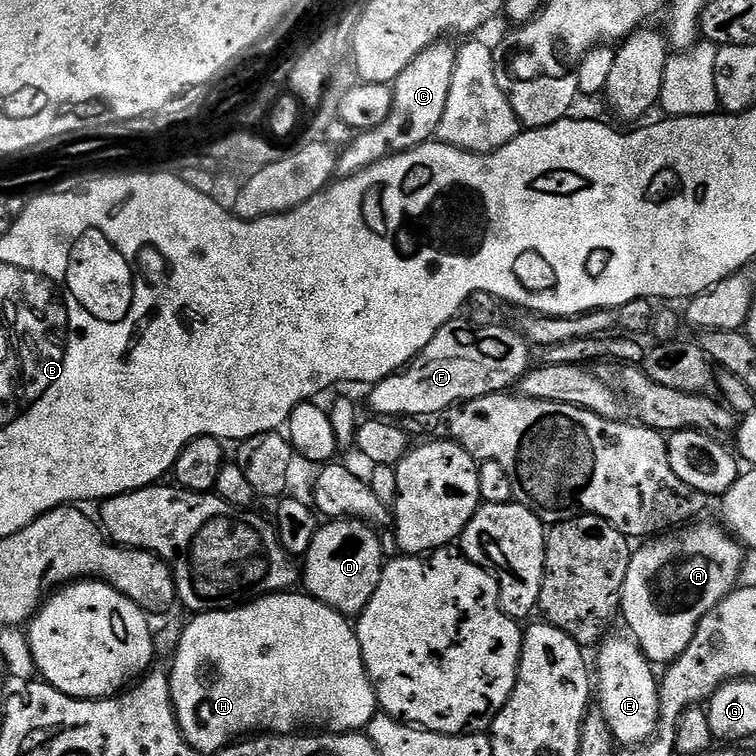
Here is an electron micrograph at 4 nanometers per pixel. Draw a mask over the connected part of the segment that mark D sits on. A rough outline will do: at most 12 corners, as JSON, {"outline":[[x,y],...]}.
{"outline":[[329,519],[302,558],[303,591],[359,617],[386,557],[373,525]]}

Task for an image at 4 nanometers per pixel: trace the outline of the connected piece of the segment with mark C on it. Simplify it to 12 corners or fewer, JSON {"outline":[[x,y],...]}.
{"outline":[[437,42],[391,85],[392,109],[336,157],[353,176],[435,137],[456,48]]}

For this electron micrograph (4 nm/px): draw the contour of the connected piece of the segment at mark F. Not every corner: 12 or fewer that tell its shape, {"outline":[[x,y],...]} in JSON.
{"outline":[[451,320],[371,387],[382,418],[507,391],[532,366],[515,329]]}

